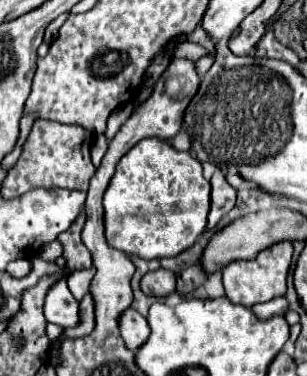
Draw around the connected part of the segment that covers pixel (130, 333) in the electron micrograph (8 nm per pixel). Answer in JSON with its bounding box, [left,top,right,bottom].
[119,308,151,350]

